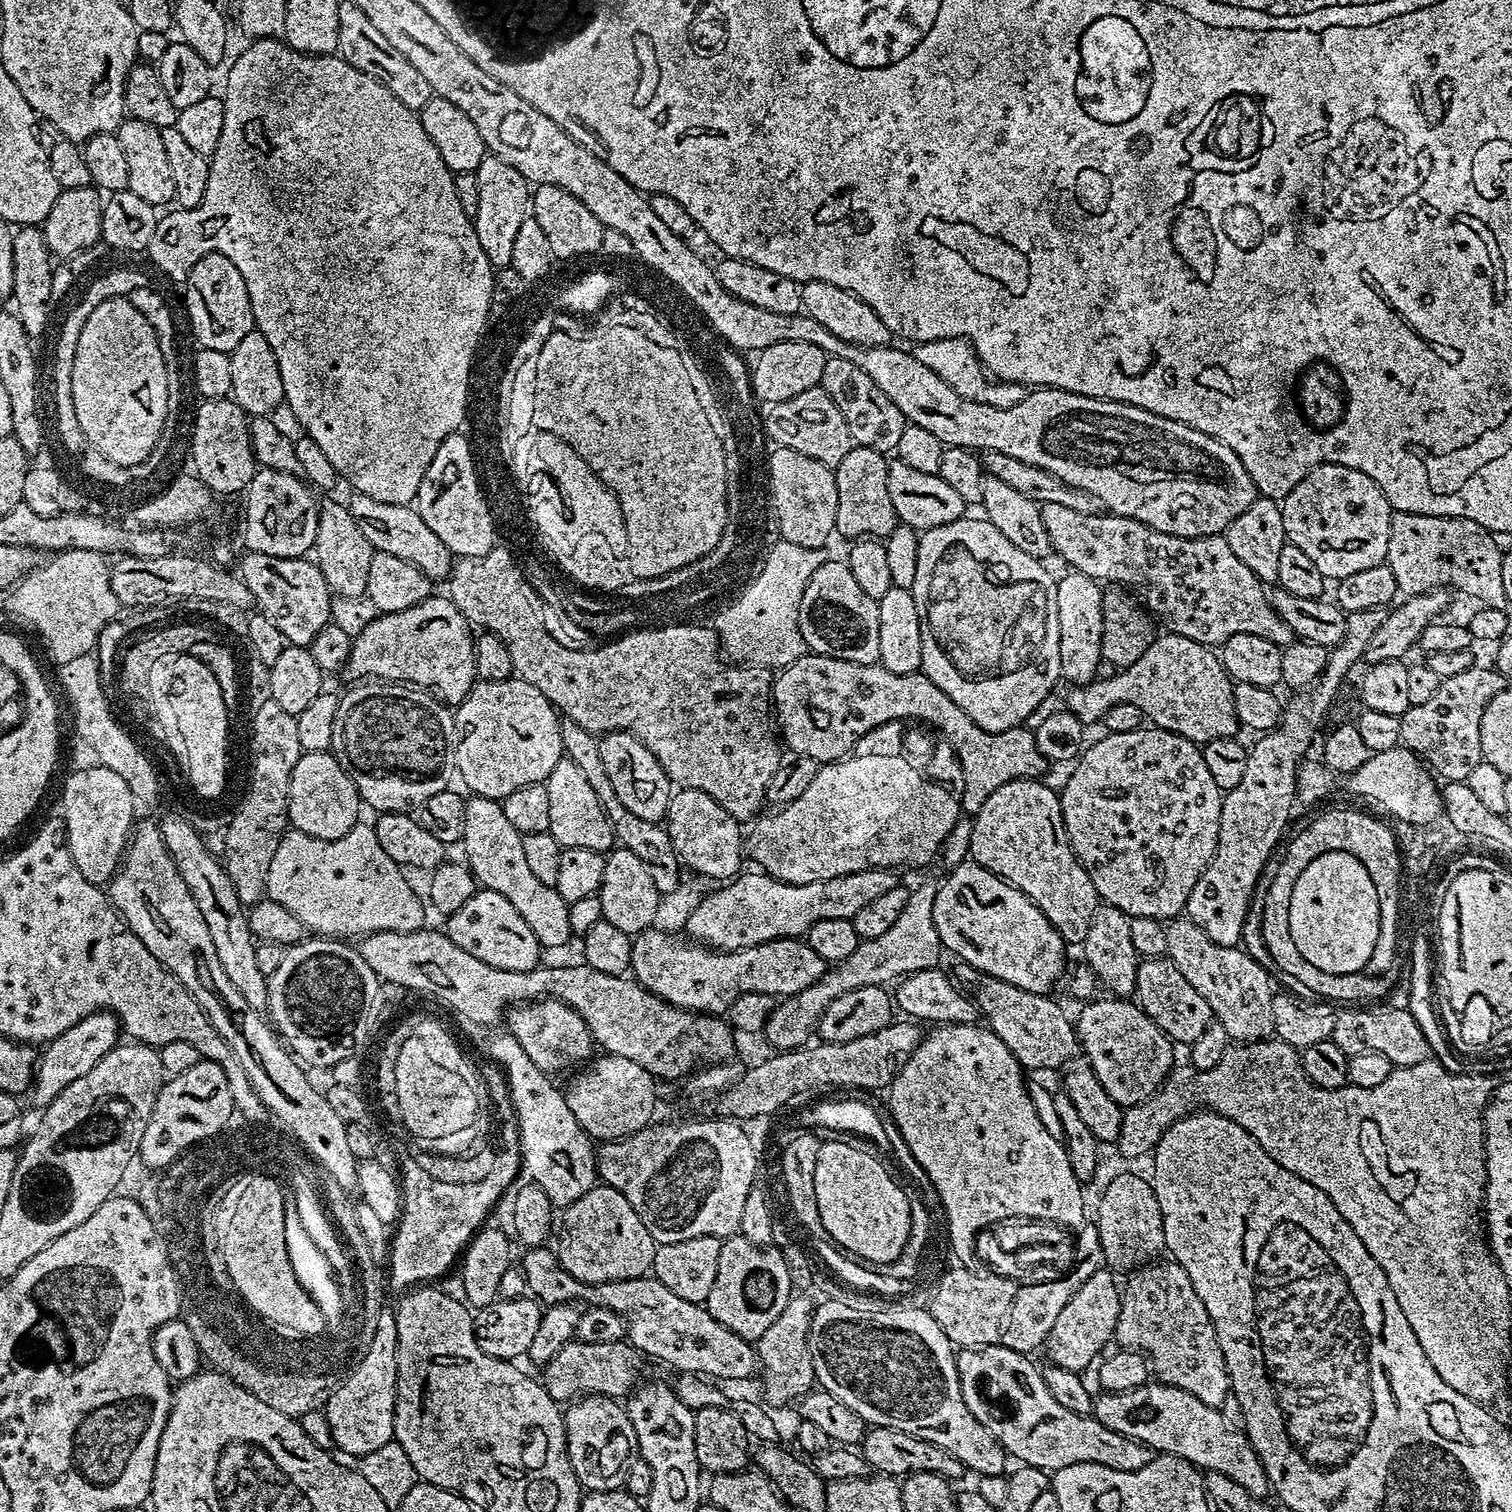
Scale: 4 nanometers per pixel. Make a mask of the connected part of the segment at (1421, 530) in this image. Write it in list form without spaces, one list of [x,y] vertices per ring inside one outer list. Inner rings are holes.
[[[1393,511],[1386,563],[1405,597],[1457,588],[1465,597],[1478,598],[1481,605],[1504,610],[1510,601],[1502,588],[1502,544],[1496,540],[1493,533],[1466,518]]]

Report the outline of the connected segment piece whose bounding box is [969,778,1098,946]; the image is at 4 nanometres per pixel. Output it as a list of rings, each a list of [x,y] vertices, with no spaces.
[[[1036,778],[1015,780],[1006,786],[1002,786],[994,794],[990,794],[990,798],[982,806],[982,810],[975,813],[972,820],[972,837],[970,838],[969,846],[970,856],[973,861],[995,874],[997,878],[1004,880],[1010,887],[1021,891],[1045,915],[1045,918],[1052,924],[1054,930],[1057,931],[1057,934],[1064,940],[1065,945],[1072,946],[1072,944],[1076,944],[1076,946],[1080,946],[1083,945],[1084,940],[1090,934],[1091,922],[1098,907],[1098,897],[1094,890],[1094,884],[1090,882],[1090,876],[1082,870],[1082,866],[1076,860],[1076,855],[1072,853],[1072,847],[1068,845],[1068,835],[1064,830],[1064,821],[1060,814],[1060,798],[1057,789],[1055,787],[1053,789],[1047,788],[1046,785],[1039,784],[1040,782]]]

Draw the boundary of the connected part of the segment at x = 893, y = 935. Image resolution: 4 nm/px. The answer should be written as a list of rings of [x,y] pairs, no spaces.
[[[924,882],[908,895],[906,906],[897,922],[878,939],[863,940],[840,965],[829,969],[824,977],[812,987],[797,996],[787,997],[768,1017],[764,1036],[777,1051],[795,1051],[809,1043],[809,1036],[815,1033],[820,1015],[828,1008],[829,1002],[841,999],[845,994],[861,988],[883,987],[898,977],[939,965],[940,952],[944,947],[934,924],[933,908],[939,883]]]

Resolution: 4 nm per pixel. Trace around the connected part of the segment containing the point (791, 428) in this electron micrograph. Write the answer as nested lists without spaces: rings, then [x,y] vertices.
[[[823,387],[804,390],[786,401],[771,405],[767,411],[762,416],[763,430],[773,445],[798,450],[798,454],[806,454],[806,458],[814,458],[827,468],[835,470],[838,462],[842,462],[854,446],[846,413],[834,406]]]

